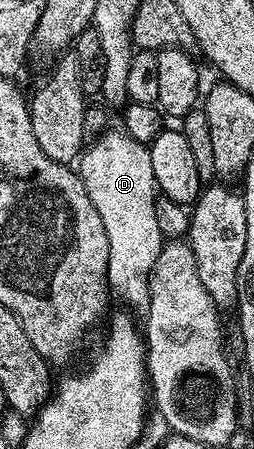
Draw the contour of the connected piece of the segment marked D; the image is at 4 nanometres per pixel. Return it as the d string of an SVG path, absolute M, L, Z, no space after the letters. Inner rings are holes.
M105 130L95 137L96 140L87 145L78 157L78 171L86 186L86 194L90 194L90 202L94 202L94 210L98 210L98 218L102 218L102 226L106 226L106 242L110 246L108 255L108 286L129 304L129 309L137 308L140 314L147 313L150 306L150 286L148 278L154 270L154 262L158 262L158 254L165 246L165 239L158 230L156 202L158 189L154 178L154 166L150 166L150 154L145 145L132 140L127 132Z

